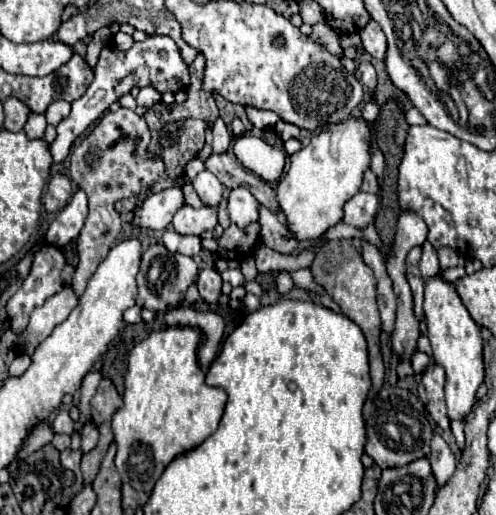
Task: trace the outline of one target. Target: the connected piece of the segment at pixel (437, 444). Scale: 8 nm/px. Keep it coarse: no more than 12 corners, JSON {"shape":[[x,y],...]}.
{"shape":[[436,432],[428,460],[438,486],[456,470],[450,446]]}

